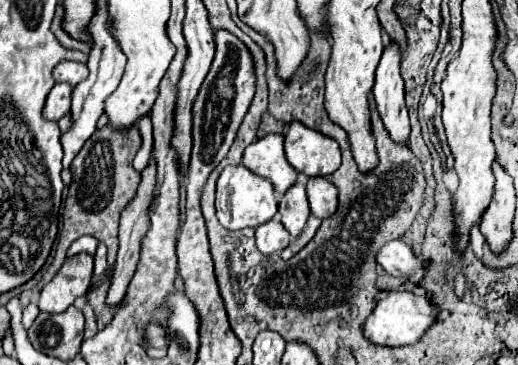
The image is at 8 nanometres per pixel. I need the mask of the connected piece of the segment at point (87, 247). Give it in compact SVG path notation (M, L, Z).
M80 237L80 239L76 239L76 241L70 245L68 255L70 255L70 257L72 257L72 255L78 255L78 253L94 255L94 253L96 253L96 243L98 243L98 239L94 239L94 237Z

